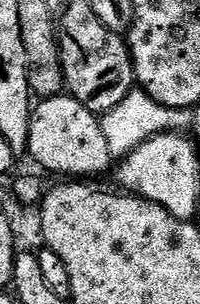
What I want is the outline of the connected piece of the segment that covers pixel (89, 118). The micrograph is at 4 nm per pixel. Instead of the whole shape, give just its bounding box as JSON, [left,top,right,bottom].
[28,93,115,177]

